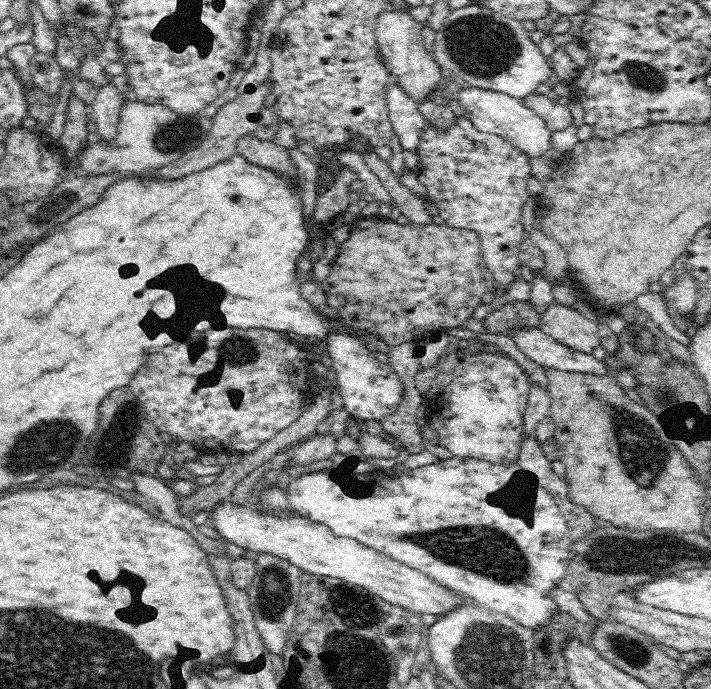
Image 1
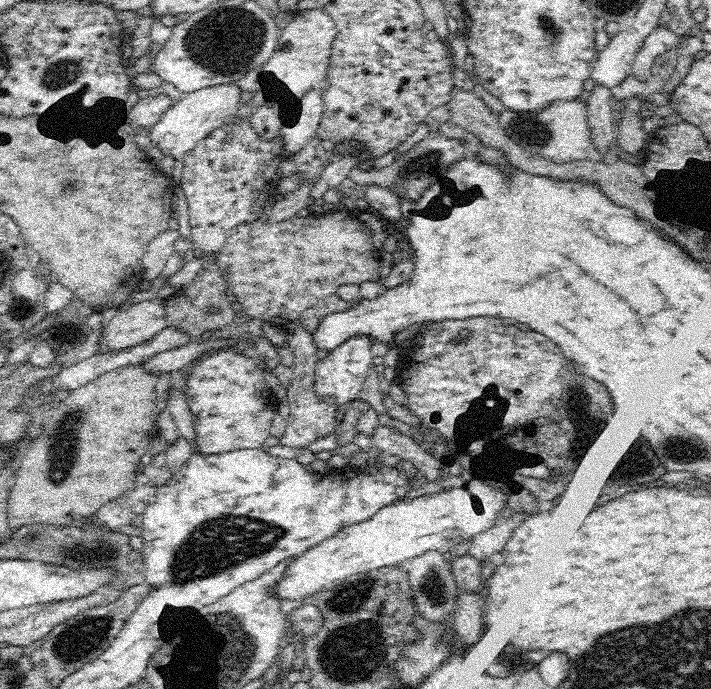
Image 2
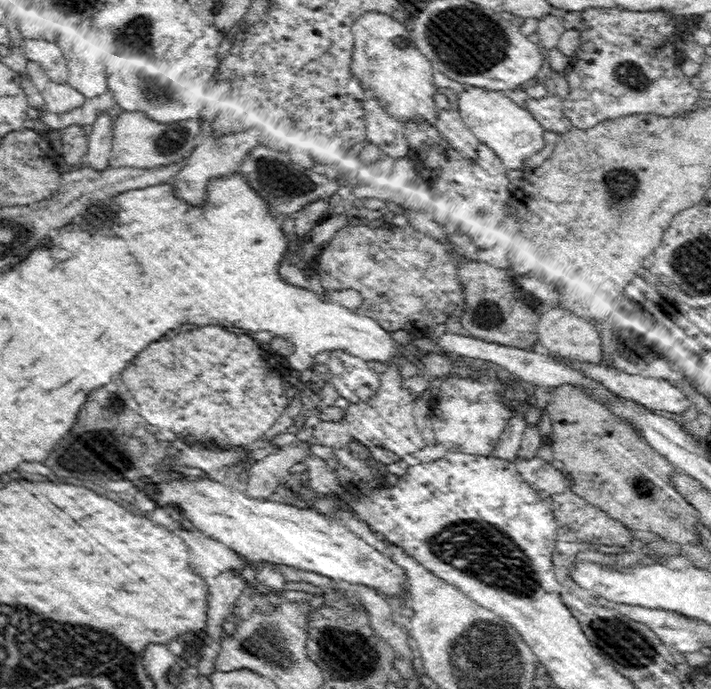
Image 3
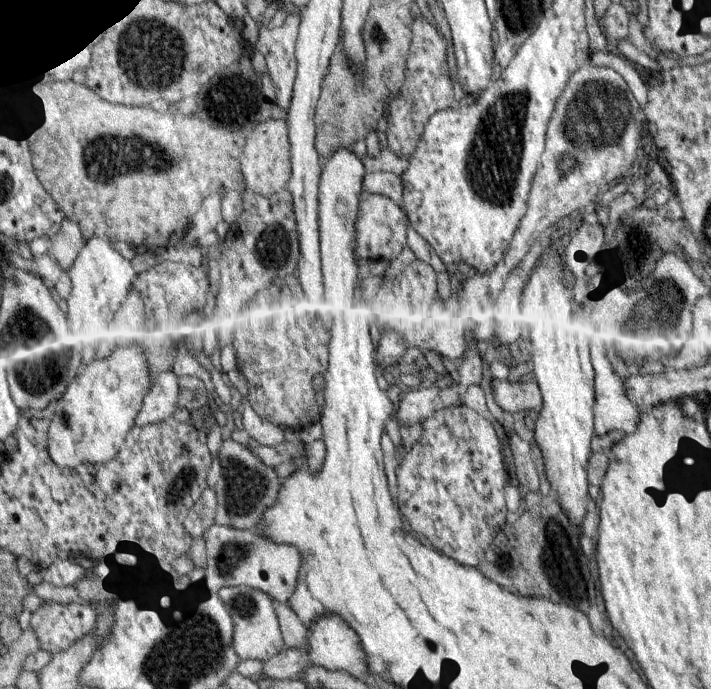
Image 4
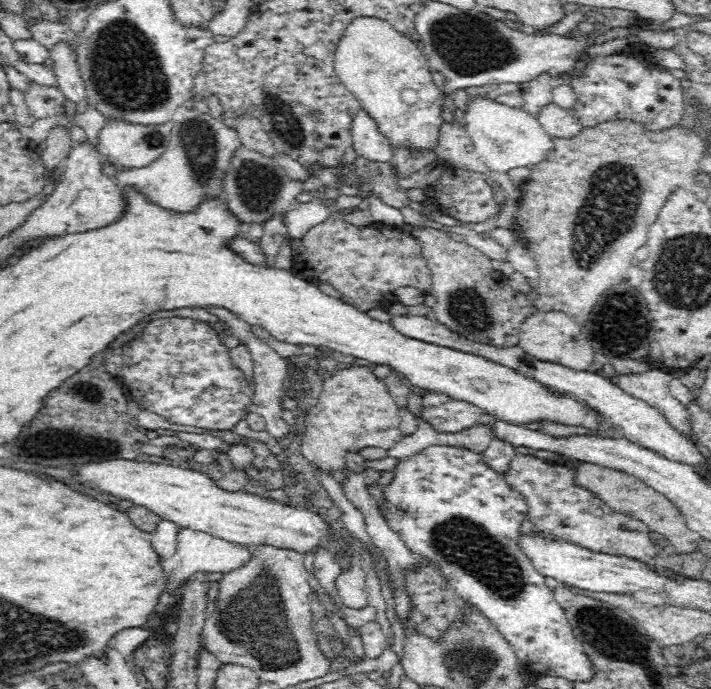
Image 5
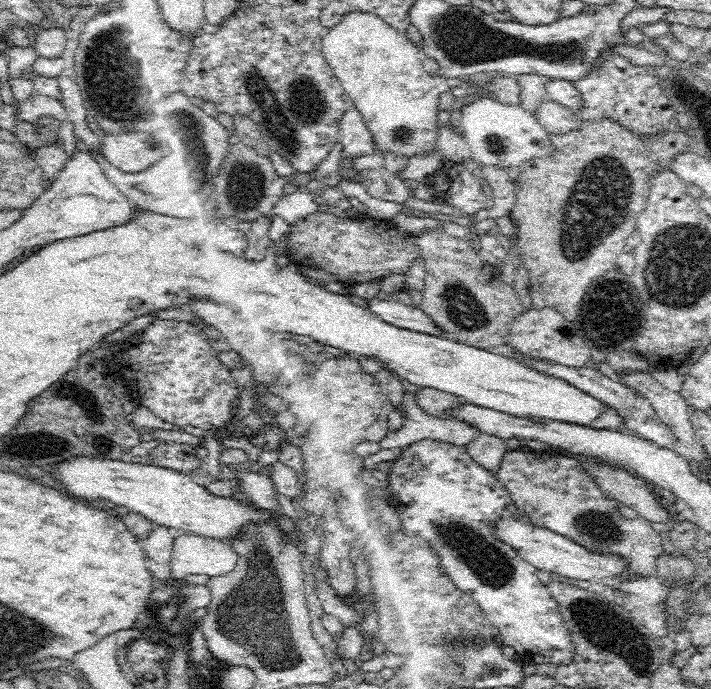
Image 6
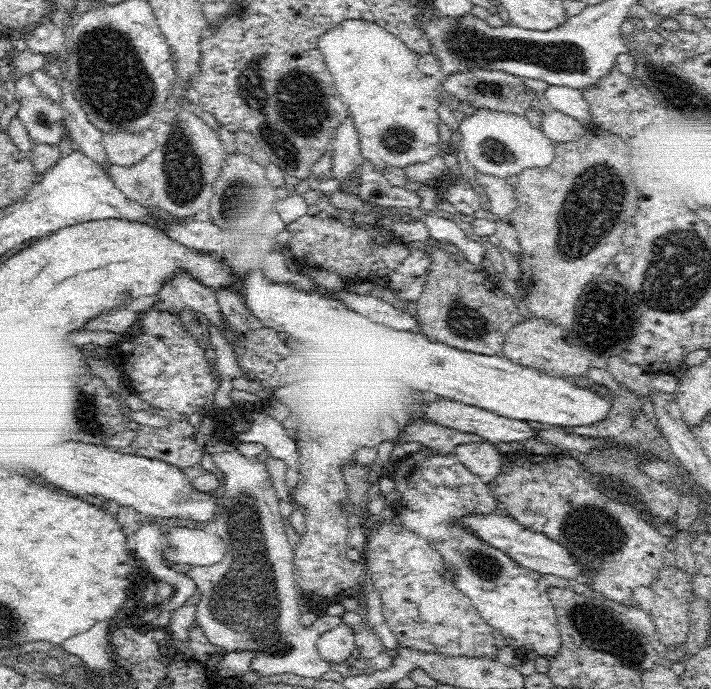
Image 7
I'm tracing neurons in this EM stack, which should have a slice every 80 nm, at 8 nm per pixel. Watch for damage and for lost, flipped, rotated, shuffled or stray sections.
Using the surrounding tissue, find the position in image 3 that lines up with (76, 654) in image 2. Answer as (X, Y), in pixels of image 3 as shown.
(633, 662)

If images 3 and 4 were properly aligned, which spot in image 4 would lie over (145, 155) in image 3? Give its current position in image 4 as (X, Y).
(263, 618)

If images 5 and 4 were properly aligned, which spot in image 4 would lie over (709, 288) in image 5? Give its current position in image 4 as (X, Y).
(165, 39)

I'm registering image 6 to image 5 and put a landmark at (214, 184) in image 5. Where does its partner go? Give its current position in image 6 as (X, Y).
(210, 178)

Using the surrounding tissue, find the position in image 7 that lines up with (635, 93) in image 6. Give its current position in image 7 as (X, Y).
(638, 99)

